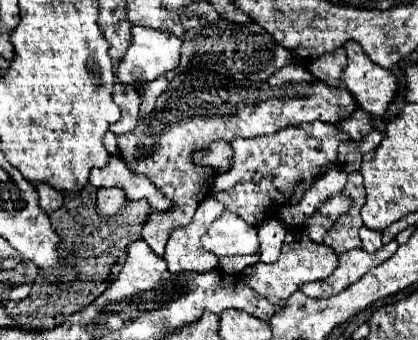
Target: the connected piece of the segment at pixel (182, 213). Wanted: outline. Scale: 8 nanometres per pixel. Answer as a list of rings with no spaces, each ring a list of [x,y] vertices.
[[[295,64],[275,72],[267,82],[235,82],[217,72],[197,68],[179,72],[175,76],[175,90],[165,90],[161,94],[161,112],[153,110],[133,132],[117,136],[119,156],[125,166],[139,176],[149,176],[149,180],[173,202],[169,210],[149,215],[148,227],[141,231],[142,239],[157,254],[163,254],[169,234],[175,228],[187,226],[199,202],[211,194],[217,174],[211,166],[195,164],[195,152],[203,152],[219,140],[231,142],[239,136],[255,138],[259,134],[275,134],[275,130],[303,122],[323,120],[335,124],[351,116],[353,110],[355,100],[347,90],[331,88],[307,68]]]

